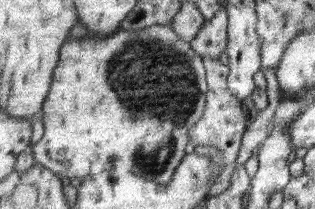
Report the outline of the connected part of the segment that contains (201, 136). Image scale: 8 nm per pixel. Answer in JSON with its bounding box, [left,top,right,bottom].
[190,56,248,163]

